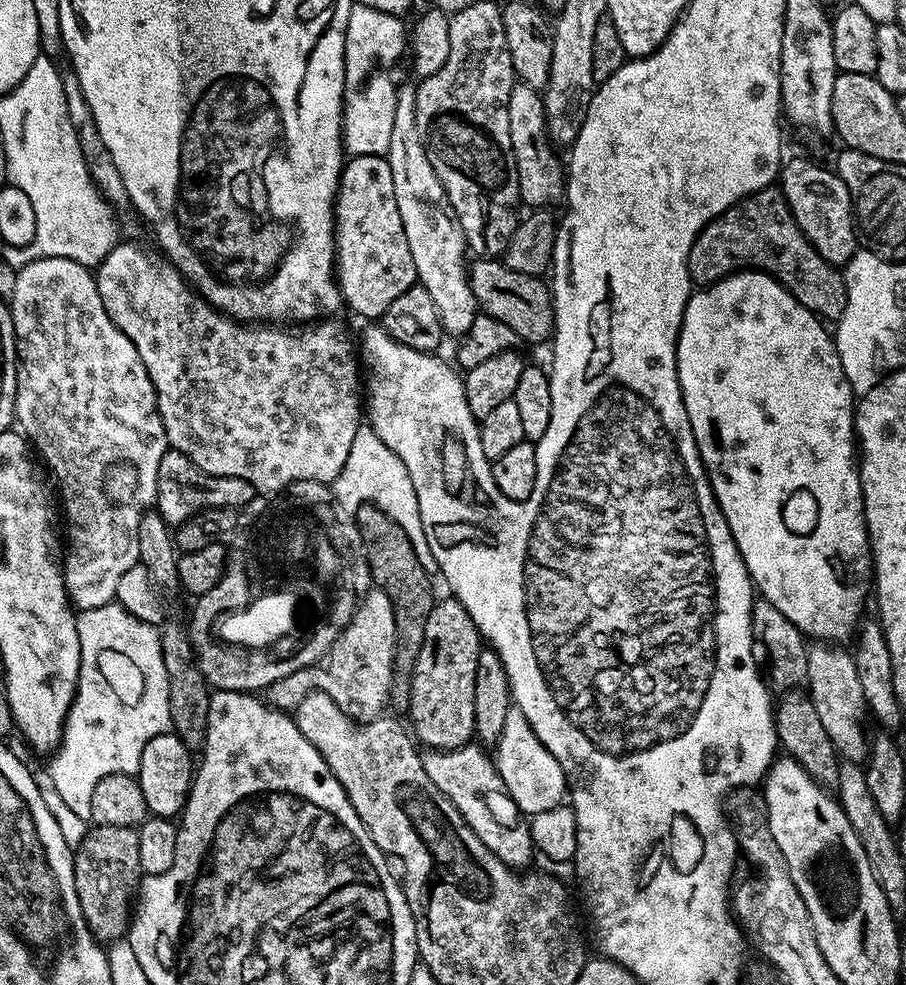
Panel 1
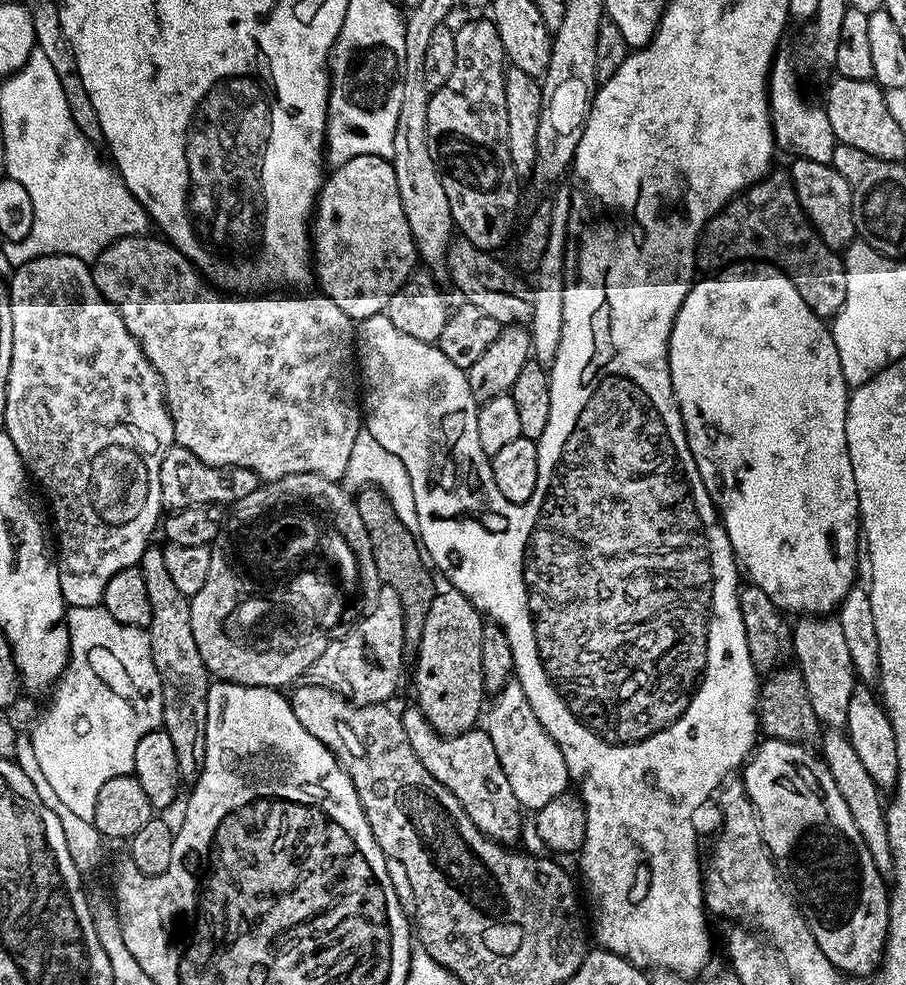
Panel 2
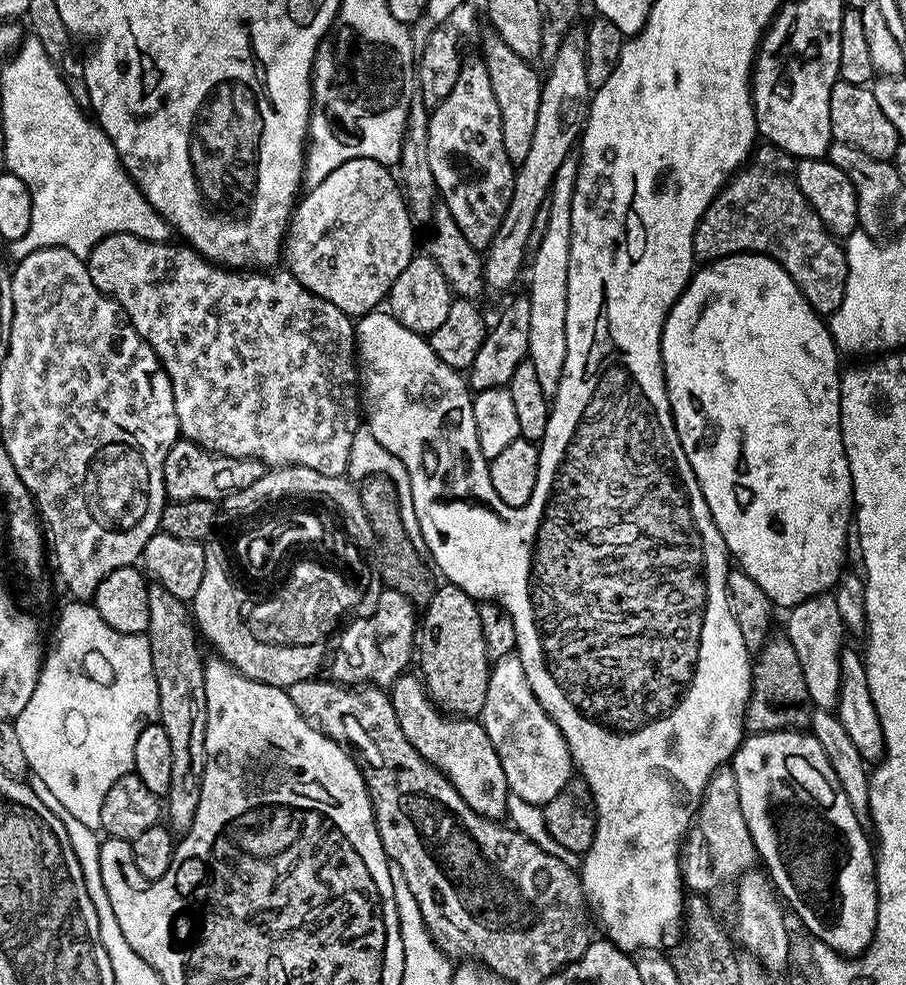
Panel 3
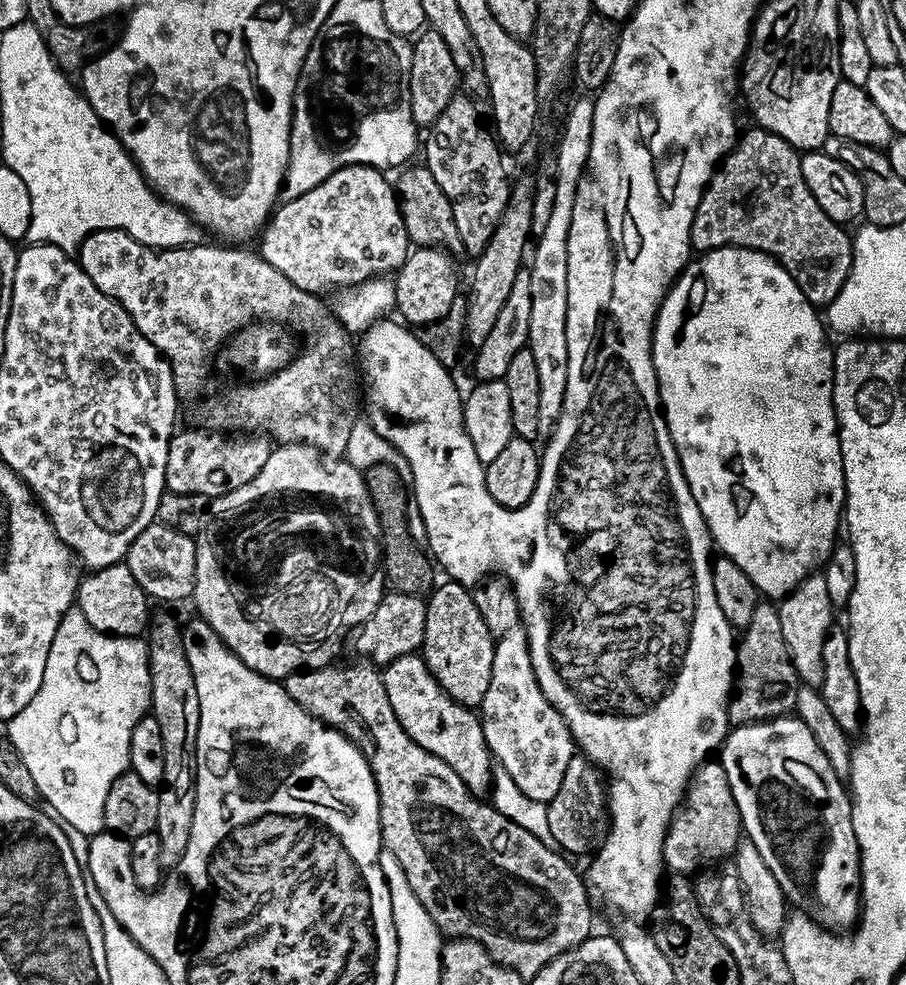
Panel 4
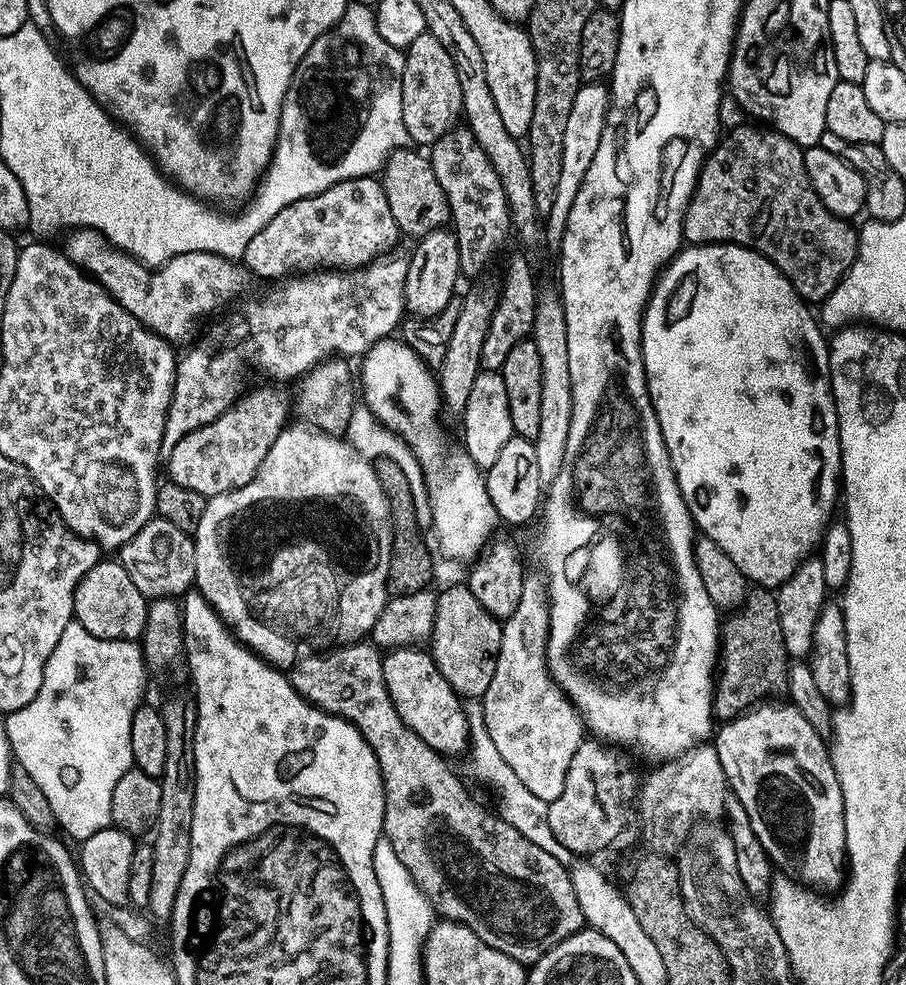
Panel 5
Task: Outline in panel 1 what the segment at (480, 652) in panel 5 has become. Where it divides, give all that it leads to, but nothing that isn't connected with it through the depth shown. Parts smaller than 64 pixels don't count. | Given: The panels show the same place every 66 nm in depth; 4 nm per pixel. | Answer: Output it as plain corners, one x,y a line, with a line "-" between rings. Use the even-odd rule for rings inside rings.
455,598
447,599
437,599
430,610
430,618
426,618
426,638
422,638
422,650
414,666
410,694
406,698
408,716
412,719
410,728
415,739
421,745
424,743
425,749
437,752
449,752
461,748
475,737
474,670
478,670
478,654
482,647
480,631
474,626
474,618
466,614
466,606
459,604

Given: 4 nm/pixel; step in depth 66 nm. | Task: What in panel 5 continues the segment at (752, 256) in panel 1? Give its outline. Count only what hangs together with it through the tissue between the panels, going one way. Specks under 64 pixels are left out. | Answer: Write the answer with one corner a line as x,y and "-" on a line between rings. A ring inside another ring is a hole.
767,126
752,127
756,128
731,129
704,159
696,189
684,211
684,240
689,245
741,244
743,248
755,248
778,266
802,299
822,302
842,282
856,261
856,251
860,249
857,229
852,229
845,217
830,214
830,210
822,206
810,182
810,174
806,174
804,149
800,145

